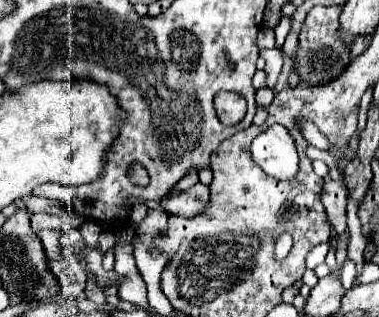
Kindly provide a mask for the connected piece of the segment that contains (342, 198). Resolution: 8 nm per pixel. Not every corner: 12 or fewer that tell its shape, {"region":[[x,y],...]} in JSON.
{"region":[[338,181],[322,187],[328,221],[340,235],[346,231],[346,189]]}

